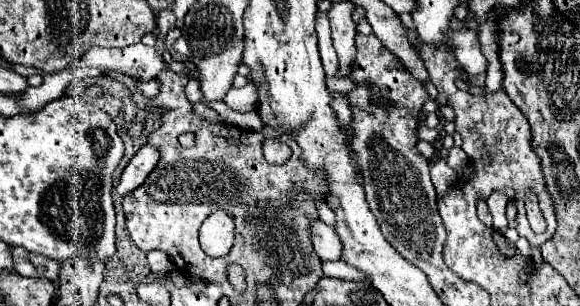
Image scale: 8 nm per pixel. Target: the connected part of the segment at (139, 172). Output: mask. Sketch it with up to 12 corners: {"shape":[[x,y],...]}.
{"shape":[[143,145],[123,169],[117,193],[137,189],[159,161],[157,149]]}

